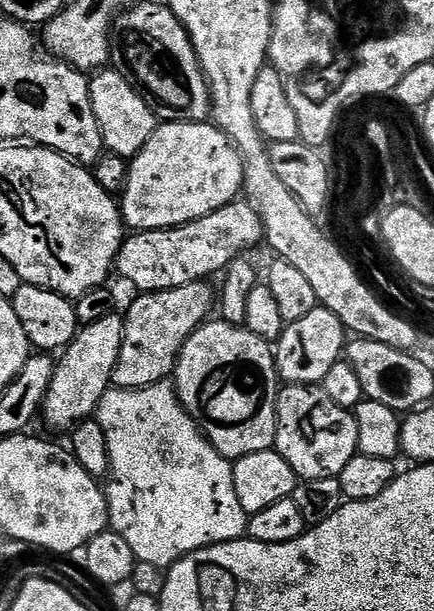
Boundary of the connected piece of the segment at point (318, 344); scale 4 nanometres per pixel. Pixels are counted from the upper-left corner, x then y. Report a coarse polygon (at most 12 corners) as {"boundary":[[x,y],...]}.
{"boundary":[[319,306],[288,324],[274,360],[286,384],[321,385],[348,333]]}

